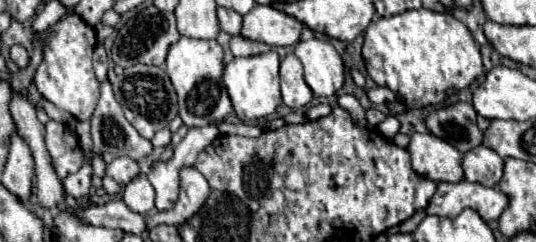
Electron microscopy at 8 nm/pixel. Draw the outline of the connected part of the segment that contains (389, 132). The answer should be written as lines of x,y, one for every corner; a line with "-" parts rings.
389,115
383,123
379,123
377,125
377,129
381,131
381,135
387,139
387,141
393,141
393,137
399,133
399,121
397,121
397,117
395,115

